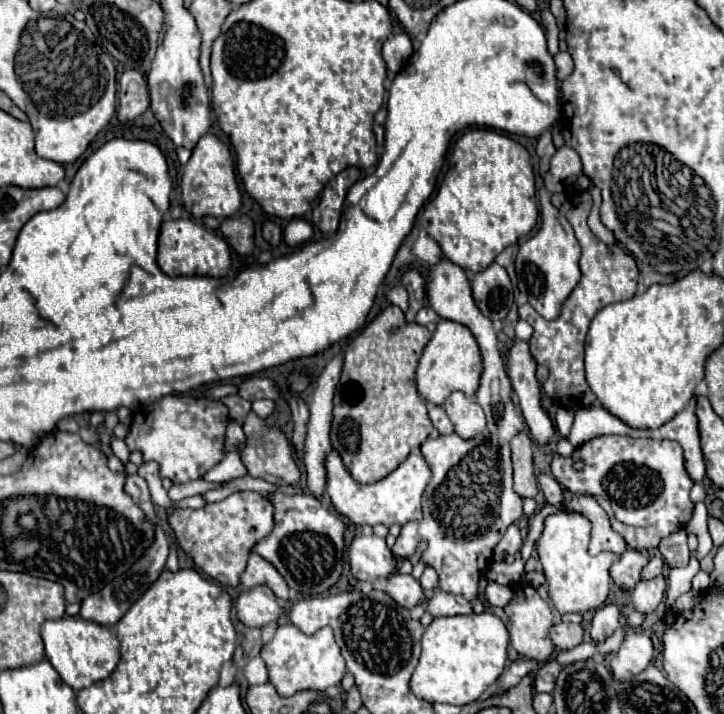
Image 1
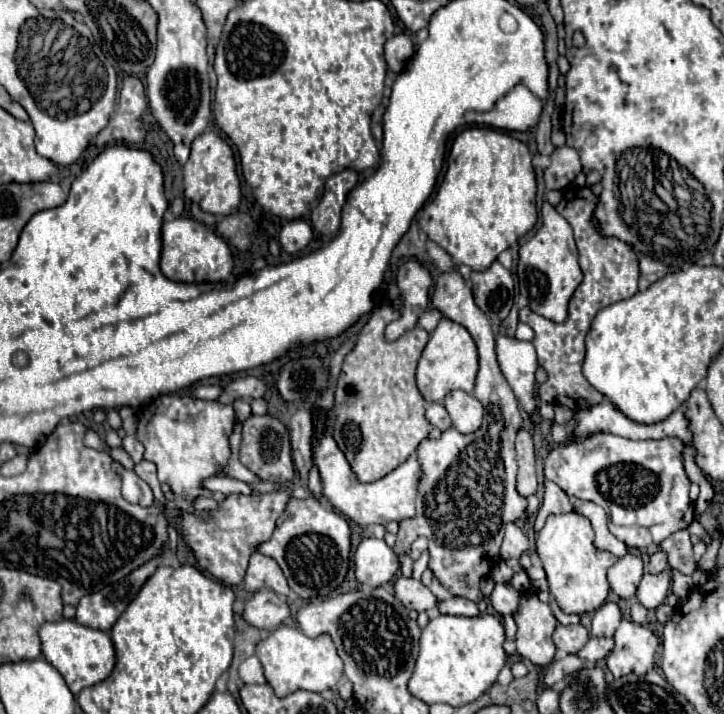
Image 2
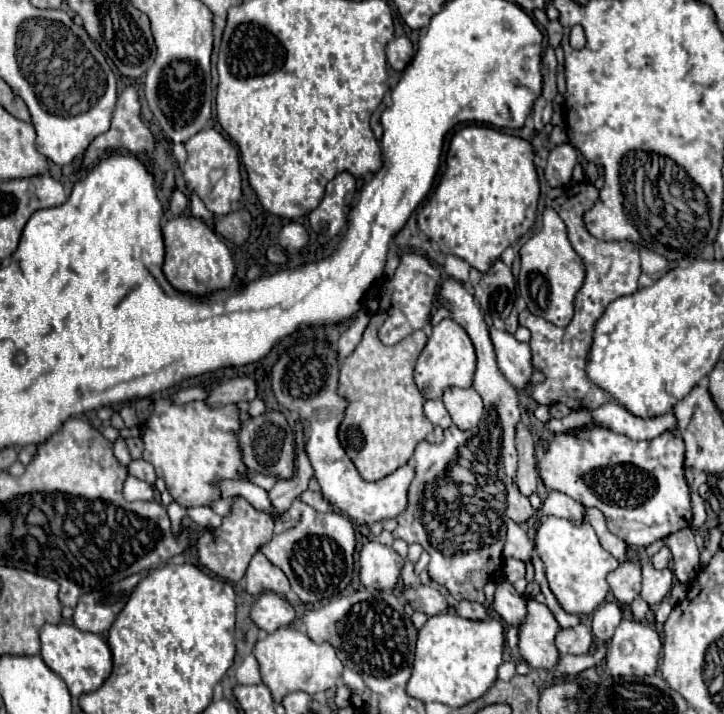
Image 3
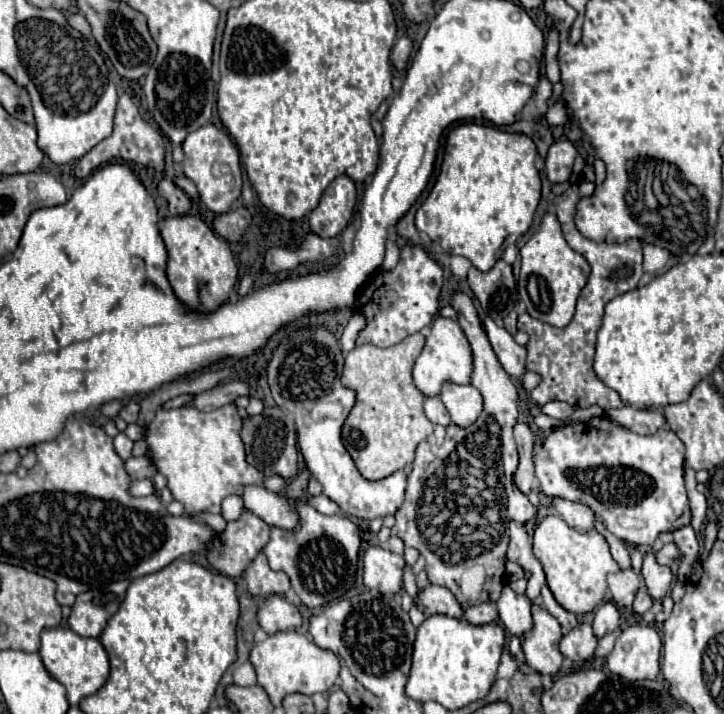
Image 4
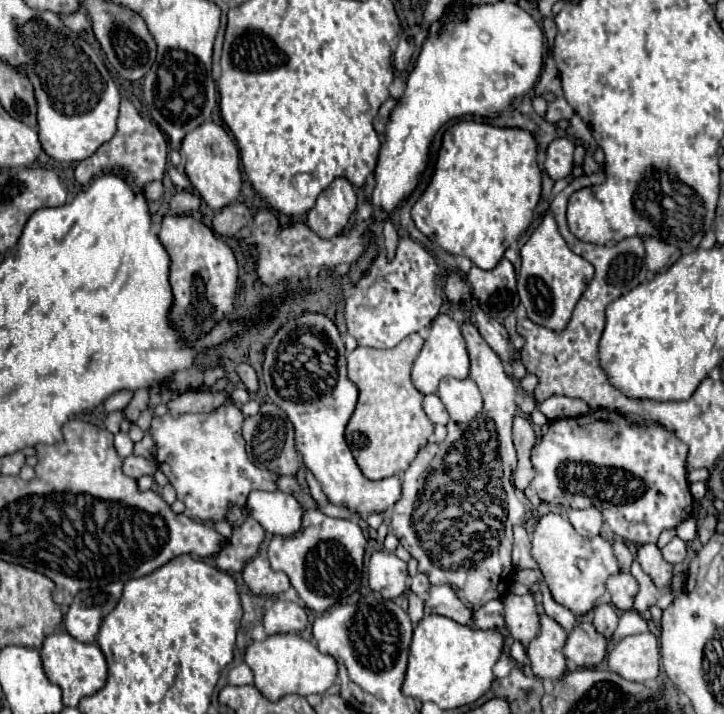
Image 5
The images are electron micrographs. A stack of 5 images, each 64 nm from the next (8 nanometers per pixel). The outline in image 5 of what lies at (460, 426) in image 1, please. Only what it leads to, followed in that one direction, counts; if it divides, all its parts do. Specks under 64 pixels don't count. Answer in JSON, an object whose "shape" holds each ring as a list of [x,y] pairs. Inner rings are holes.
{"shape":[[[444,378],[440,382],[438,396],[444,402],[450,418],[456,424],[466,424],[466,422],[474,420],[482,410],[480,390],[470,378],[466,378],[466,380]]]}

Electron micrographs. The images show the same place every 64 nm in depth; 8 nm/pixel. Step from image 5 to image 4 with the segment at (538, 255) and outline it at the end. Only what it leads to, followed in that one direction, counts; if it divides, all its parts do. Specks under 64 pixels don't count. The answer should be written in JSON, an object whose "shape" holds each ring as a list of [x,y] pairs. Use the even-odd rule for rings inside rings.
{"shape":[[[548,212],[542,218],[540,230],[520,248],[520,256],[522,270],[518,276],[518,294],[528,308],[528,314],[556,328],[568,326],[574,316],[576,298],[590,276],[590,266],[568,246],[554,212]]]}

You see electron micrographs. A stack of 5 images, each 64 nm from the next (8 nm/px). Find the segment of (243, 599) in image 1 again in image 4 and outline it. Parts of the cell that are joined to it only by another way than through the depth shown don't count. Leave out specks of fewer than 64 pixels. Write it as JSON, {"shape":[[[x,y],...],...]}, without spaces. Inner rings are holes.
{"shape":[[[276,594],[268,596],[260,604],[256,618],[258,618],[258,624],[262,626],[262,630],[268,634],[274,634],[278,630],[298,628],[302,624],[300,610],[294,604],[286,602],[286,598],[280,598]]]}

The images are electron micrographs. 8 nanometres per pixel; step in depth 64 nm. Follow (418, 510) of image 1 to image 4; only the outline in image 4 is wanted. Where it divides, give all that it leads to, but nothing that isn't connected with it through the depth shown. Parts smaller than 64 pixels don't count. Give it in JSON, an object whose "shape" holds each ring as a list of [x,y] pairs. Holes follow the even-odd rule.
{"shape":[[[304,328],[292,332],[276,346],[266,374],[274,402],[294,414],[300,452],[312,476],[322,484],[322,494],[334,500],[344,514],[368,522],[396,514],[404,502],[408,474],[398,470],[382,478],[382,482],[370,482],[358,474],[340,438],[342,424],[354,406],[354,392],[340,384],[342,366],[344,354],[332,332],[326,328]]]}

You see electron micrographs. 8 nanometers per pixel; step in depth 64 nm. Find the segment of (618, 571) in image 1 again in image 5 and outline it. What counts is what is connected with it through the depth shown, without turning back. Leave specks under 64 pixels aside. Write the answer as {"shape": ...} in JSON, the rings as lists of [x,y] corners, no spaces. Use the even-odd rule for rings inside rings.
{"shape":[[[618,572],[618,574],[610,576],[606,582],[606,588],[612,594],[612,604],[618,610],[622,610],[622,612],[632,610],[632,604],[634,604],[636,592],[638,592],[638,582],[630,572]]]}

